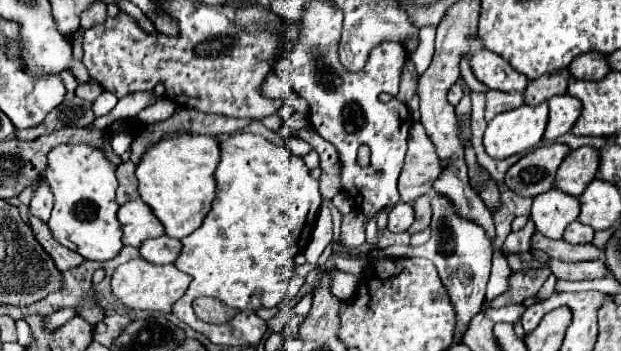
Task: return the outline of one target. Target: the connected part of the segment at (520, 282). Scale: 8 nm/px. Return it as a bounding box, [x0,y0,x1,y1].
[490,266,550,308]

